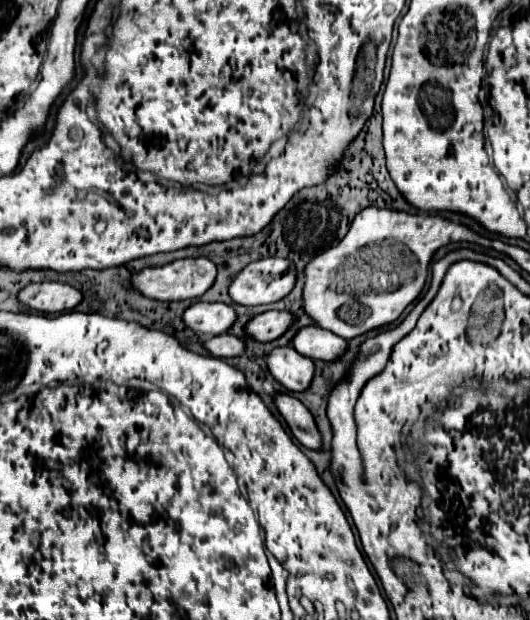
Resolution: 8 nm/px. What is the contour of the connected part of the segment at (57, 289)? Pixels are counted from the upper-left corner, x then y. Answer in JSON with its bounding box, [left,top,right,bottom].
[20,282,82,312]

